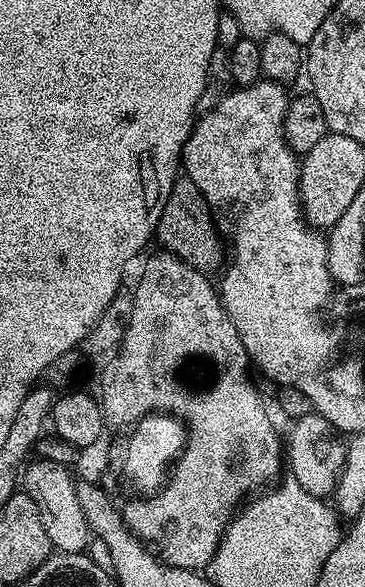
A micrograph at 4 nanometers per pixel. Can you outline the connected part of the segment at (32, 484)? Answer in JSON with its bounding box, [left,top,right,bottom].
[22,458,93,552]

